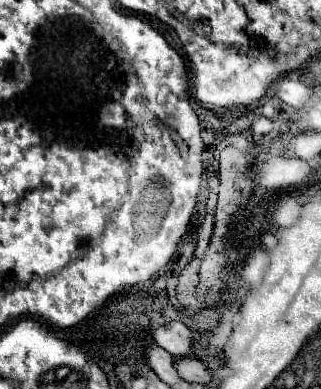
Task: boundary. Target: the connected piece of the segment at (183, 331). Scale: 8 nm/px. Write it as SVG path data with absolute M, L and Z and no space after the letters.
M166 322L152 330L152 338L158 346L170 352L174 358L184 356L190 350L190 330L182 322Z

